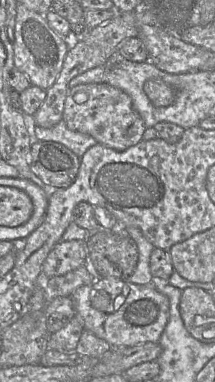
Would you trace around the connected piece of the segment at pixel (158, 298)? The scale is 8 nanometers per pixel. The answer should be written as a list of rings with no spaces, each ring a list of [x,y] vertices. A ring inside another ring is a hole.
[[[100,278],[90,285],[76,289],[71,298],[76,316],[83,319],[84,329],[105,340],[111,347],[133,347],[147,342],[159,342],[169,320],[169,299],[151,284]],[[118,295],[119,301],[115,302]]]

